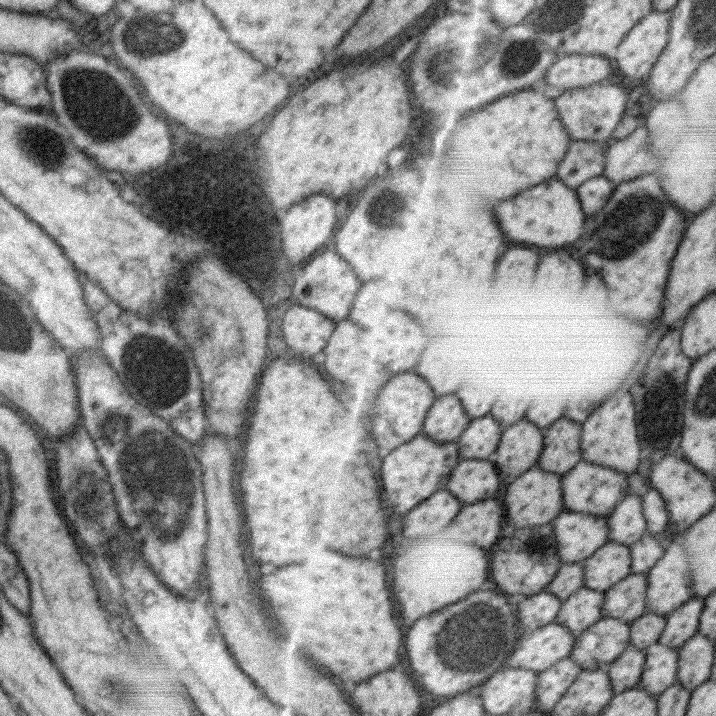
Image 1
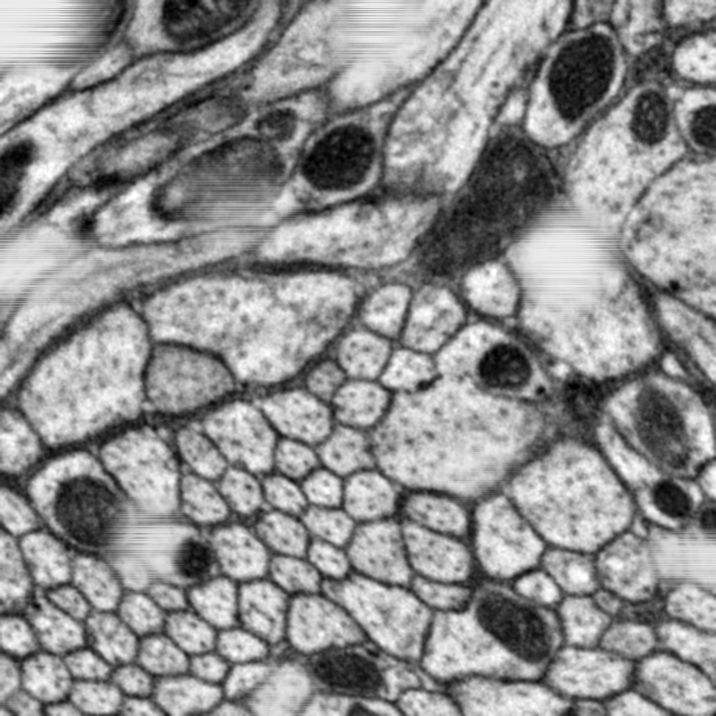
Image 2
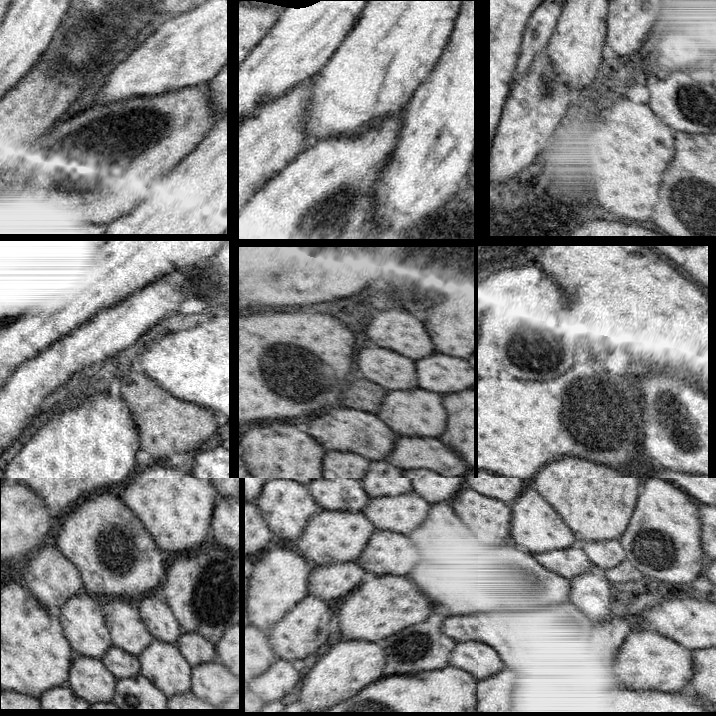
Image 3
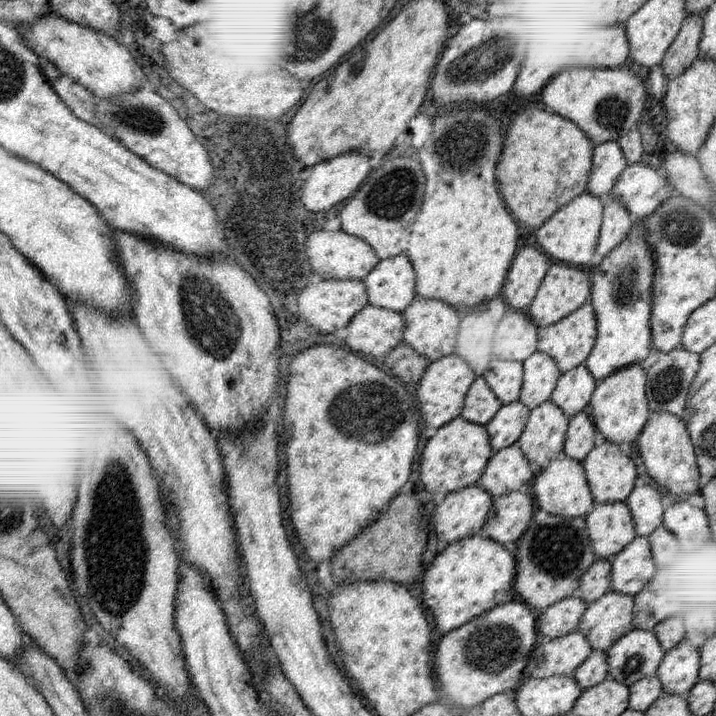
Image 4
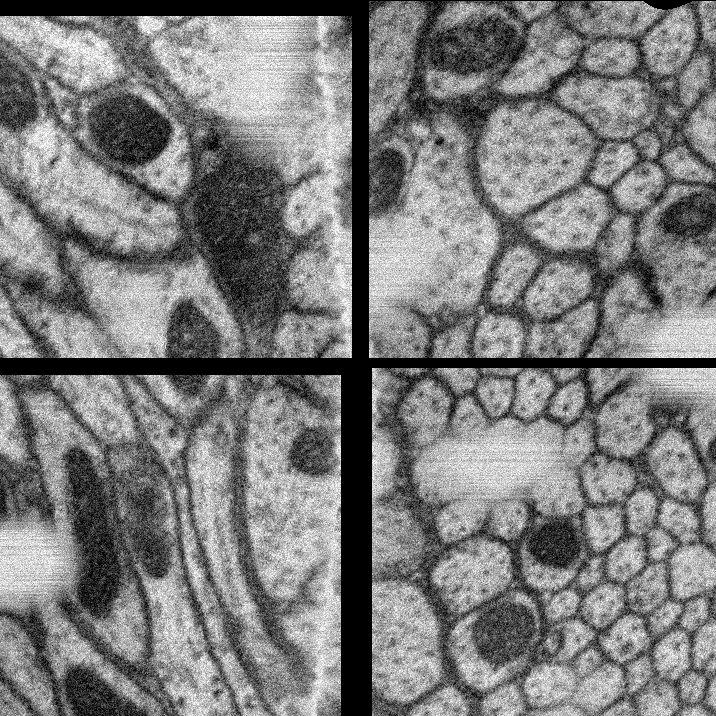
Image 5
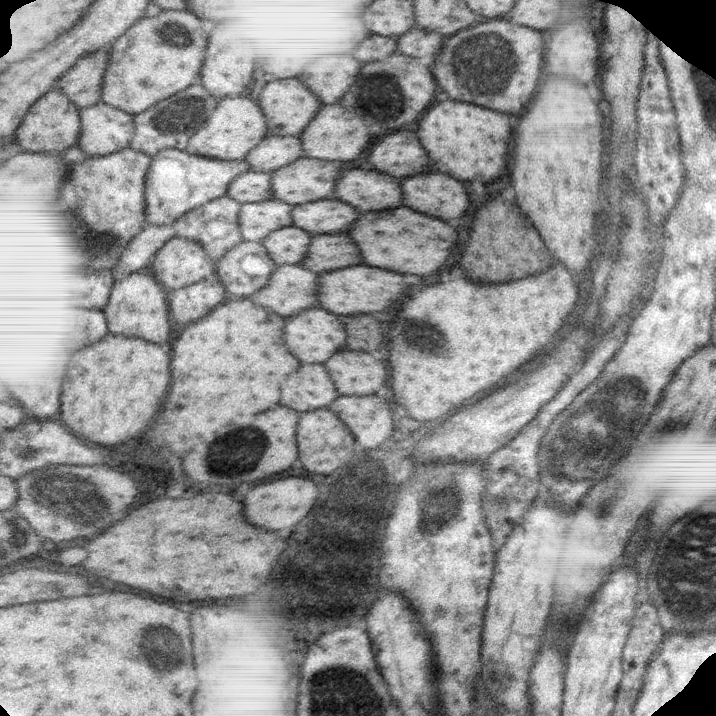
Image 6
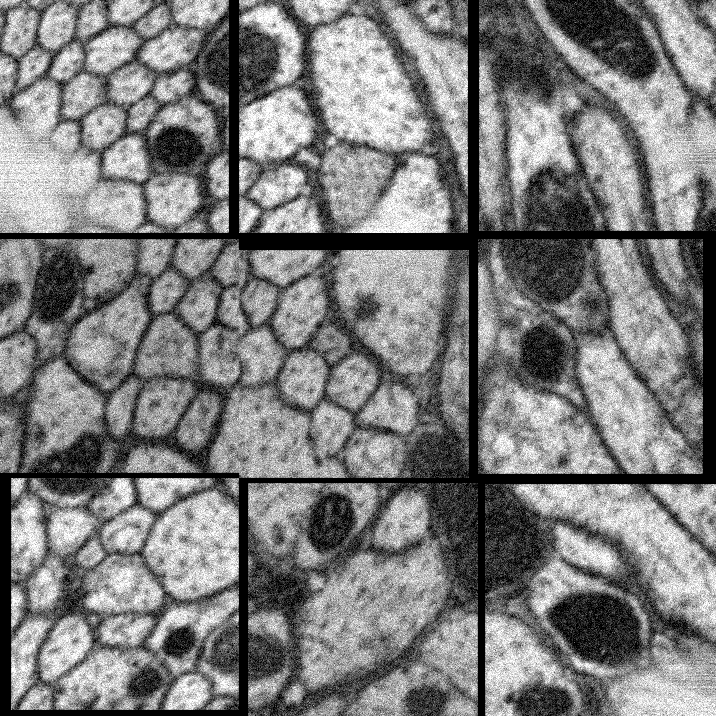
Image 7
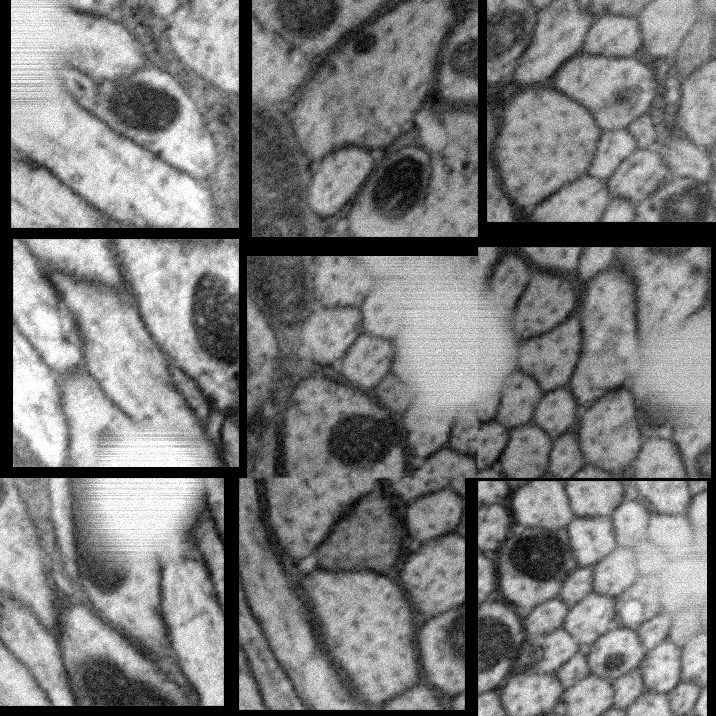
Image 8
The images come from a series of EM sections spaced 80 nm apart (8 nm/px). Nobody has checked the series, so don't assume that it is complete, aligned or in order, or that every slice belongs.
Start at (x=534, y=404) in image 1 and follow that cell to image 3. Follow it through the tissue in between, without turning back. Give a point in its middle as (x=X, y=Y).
(x=387, y=554)

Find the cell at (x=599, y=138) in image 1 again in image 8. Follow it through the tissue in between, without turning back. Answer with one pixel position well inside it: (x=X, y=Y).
(x=617, y=92)

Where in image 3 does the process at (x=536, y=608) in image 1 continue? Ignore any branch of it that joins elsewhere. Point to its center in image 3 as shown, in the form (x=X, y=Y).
(x=159, y=621)

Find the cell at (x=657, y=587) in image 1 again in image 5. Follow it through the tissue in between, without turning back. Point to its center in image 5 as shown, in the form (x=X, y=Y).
(x=695, y=571)

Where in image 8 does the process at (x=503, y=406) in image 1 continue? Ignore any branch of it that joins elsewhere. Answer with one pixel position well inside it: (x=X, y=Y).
(x=520, y=395)

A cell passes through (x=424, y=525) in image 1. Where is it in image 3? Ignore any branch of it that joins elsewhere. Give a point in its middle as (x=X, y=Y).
(x=220, y=477)

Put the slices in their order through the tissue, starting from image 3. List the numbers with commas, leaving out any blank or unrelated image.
3, 4, 8, 5, 6, 7, 2, 1

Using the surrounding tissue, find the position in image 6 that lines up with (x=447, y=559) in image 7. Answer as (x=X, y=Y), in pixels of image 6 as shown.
(x=286, y=562)

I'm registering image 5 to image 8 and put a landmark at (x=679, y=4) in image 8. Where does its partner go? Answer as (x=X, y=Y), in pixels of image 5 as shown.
(x=685, y=21)

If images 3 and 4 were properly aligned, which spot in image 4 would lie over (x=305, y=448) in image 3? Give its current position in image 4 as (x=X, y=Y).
(x=456, y=431)

